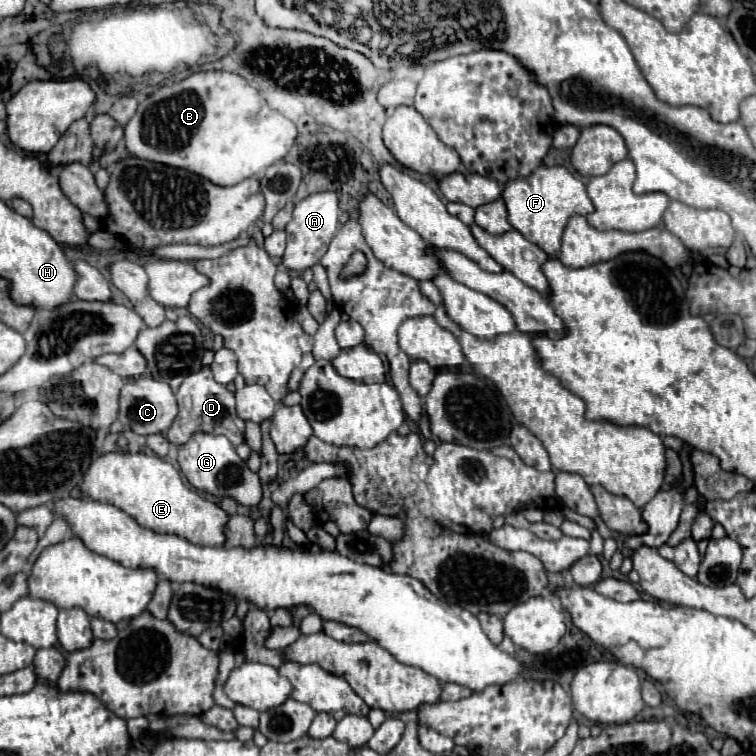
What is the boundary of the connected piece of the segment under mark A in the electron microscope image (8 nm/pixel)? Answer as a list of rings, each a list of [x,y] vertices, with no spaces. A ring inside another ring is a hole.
[[[316,192],[316,194],[310,194],[308,198],[304,198],[302,202],[298,202],[290,224],[286,226],[288,246],[282,256],[282,264],[288,270],[296,270],[296,272],[302,272],[302,270],[318,264],[320,258],[326,254],[326,248],[338,230],[338,214],[340,214],[338,196],[334,192]]]

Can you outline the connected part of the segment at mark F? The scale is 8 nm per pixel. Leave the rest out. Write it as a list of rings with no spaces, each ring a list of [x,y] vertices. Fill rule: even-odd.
[[[538,166],[528,178],[512,180],[504,184],[502,198],[508,208],[508,220],[514,230],[522,232],[526,240],[538,244],[548,256],[560,252],[564,228],[572,216],[588,216],[594,212],[594,204],[586,194],[584,182],[564,166]]]

